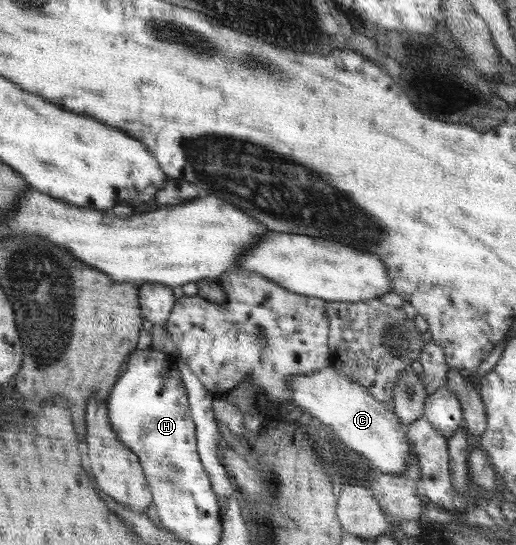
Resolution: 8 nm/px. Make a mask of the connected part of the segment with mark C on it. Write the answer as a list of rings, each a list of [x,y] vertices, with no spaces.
[[[332,365],[310,374],[309,377],[294,378],[294,382],[290,382],[290,387],[295,405],[300,406],[303,412],[312,414],[314,418],[330,425],[334,434],[338,434],[338,438],[346,446],[350,446],[370,461],[374,473],[395,475],[407,467],[410,444],[400,431],[400,418],[386,409],[384,403],[375,399],[366,387],[350,382]]]

